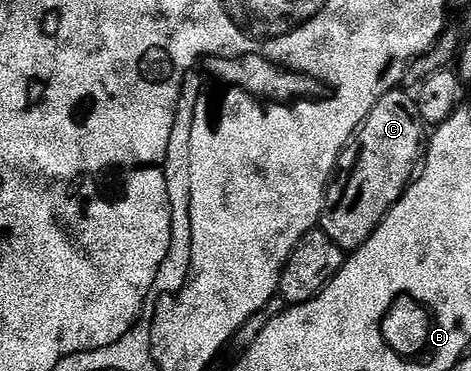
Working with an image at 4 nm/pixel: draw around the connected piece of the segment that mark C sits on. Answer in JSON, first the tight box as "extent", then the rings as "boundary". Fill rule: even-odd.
{"extent":[319,90,427,253],"boundary":[[[401,90],[386,93],[371,113],[367,113],[357,134],[346,145],[329,181],[319,227],[346,253],[356,251],[372,237],[386,213],[401,200],[401,194],[414,178],[415,168],[422,162],[427,131],[416,98]]]}

